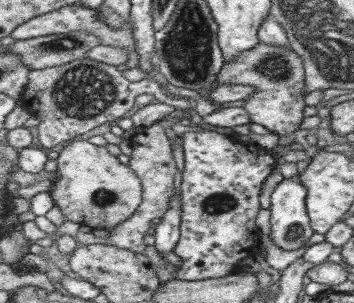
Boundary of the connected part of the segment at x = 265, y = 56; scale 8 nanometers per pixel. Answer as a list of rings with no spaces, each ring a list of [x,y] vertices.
[[[258,41],[255,48],[240,52],[227,64],[223,62],[217,74],[216,85],[244,84],[256,88],[250,97],[244,99],[243,107],[251,123],[259,124],[278,135],[289,135],[299,130],[306,108],[304,60],[290,46],[285,48]]]

